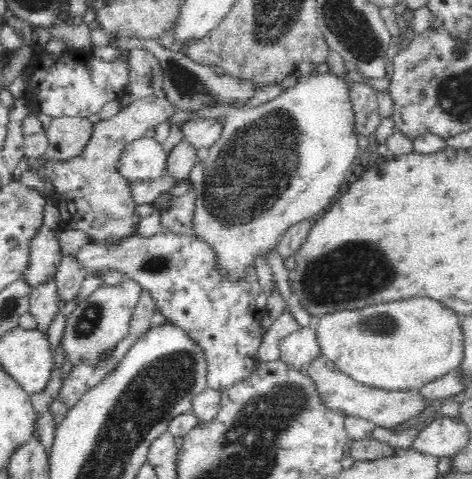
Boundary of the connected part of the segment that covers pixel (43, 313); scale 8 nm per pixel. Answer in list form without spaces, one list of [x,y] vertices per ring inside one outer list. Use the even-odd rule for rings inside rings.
[[[54,279],[53,282],[43,283],[35,290],[31,290],[29,303],[29,313],[33,315],[33,319],[37,323],[36,330],[47,335],[55,315],[59,313],[60,306],[63,304],[57,293]]]

